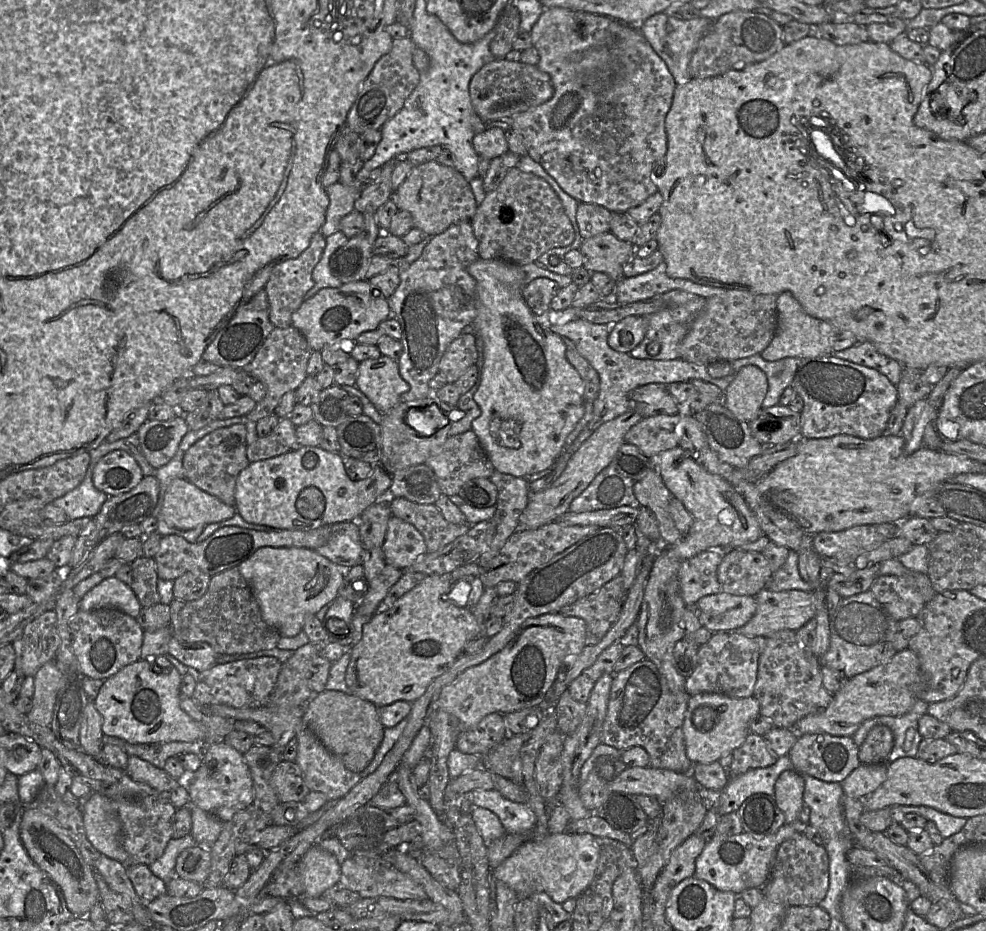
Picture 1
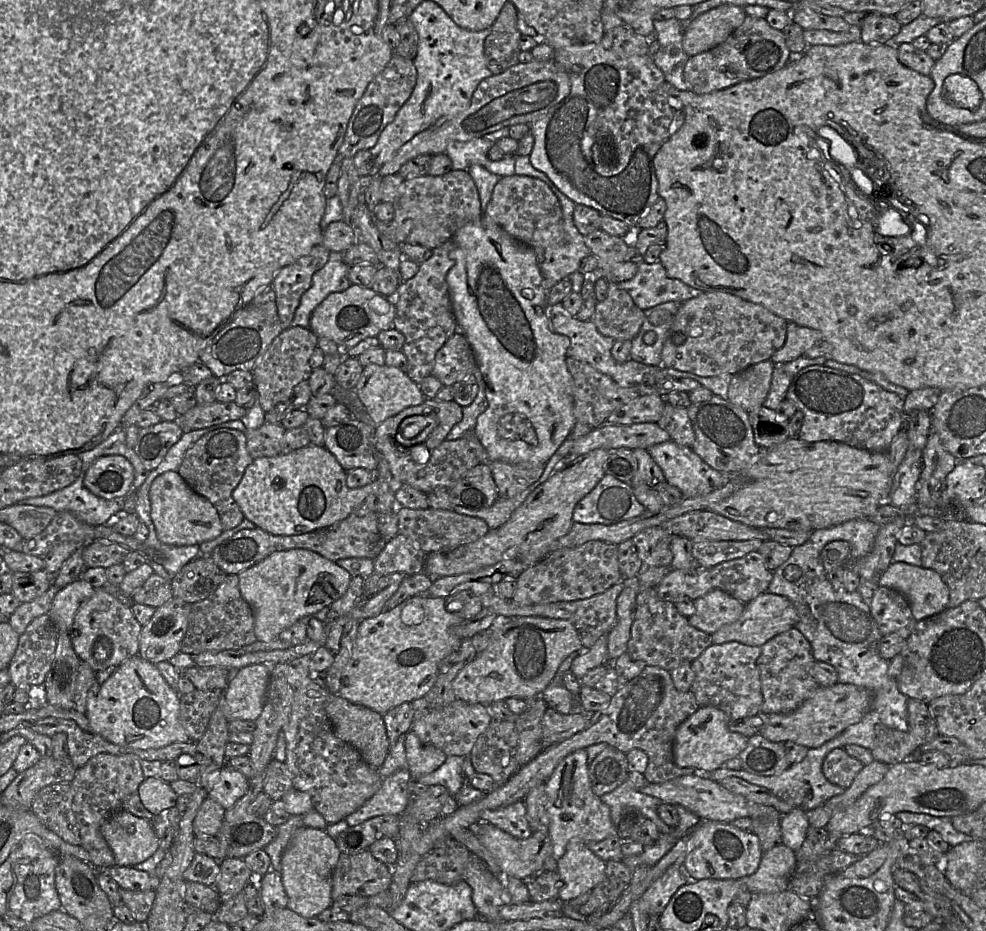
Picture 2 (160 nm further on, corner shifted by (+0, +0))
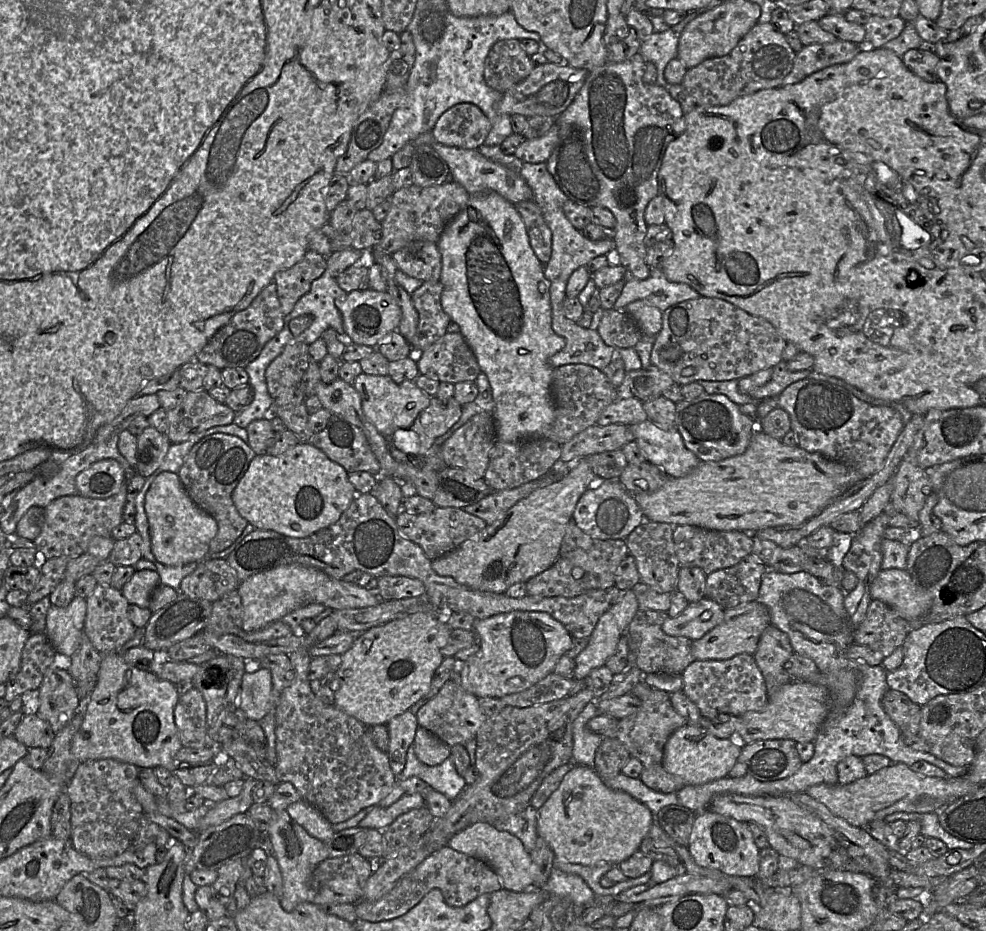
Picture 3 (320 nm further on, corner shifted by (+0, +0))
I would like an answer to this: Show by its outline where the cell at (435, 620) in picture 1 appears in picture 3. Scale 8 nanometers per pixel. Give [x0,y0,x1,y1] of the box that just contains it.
[332,611,451,726]

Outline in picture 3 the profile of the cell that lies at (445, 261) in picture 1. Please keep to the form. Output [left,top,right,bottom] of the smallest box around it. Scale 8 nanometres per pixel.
[409,281,451,351]

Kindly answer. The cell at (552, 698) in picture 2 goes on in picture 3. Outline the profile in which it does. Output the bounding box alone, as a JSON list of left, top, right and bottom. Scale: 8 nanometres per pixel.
[573,701,602,768]

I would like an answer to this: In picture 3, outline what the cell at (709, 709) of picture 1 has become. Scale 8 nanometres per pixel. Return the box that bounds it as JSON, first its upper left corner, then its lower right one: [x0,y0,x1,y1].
[663,725,742,785]

